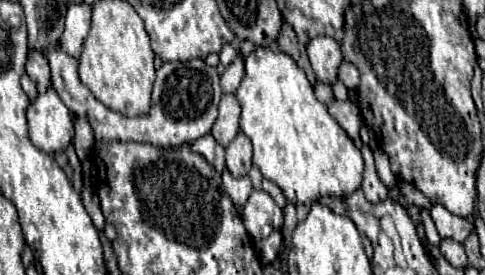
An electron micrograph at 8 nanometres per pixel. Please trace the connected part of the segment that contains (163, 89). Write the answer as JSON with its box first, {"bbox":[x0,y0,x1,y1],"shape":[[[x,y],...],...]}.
{"bbox":[44,49,222,147],"shape":[[[46,49],[44,57],[50,63],[52,69],[52,87],[64,101],[64,105],[76,115],[86,117],[92,125],[94,139],[96,141],[138,141],[138,143],[152,143],[158,147],[180,147],[184,143],[190,143],[206,133],[210,133],[216,115],[218,115],[218,103],[222,97],[220,91],[220,77],[214,67],[208,67],[202,59],[192,59],[186,63],[164,63],[156,71],[156,83],[152,91],[152,109],[150,115],[144,117],[126,117],[120,115],[108,107],[104,107],[96,97],[80,83],[78,77],[78,63],[74,57],[66,55],[56,49]]]}

